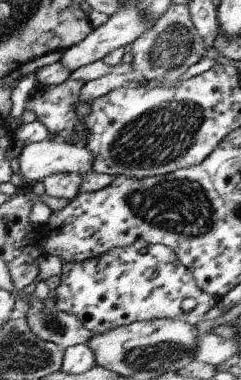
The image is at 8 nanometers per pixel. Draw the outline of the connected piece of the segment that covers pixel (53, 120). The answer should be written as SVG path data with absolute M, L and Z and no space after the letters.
M65 80L61 84L46 86L41 95L29 96L25 100L25 110L31 110L36 120L45 126L48 139L61 137L66 143L71 140L78 124L75 108L85 83Z

